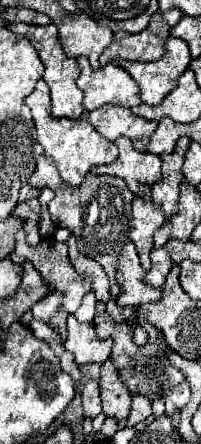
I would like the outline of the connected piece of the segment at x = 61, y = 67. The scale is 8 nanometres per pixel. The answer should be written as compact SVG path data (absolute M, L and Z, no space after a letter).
M48 24L48 26L30 26L28 28L28 34L26 38L32 42L32 46L38 50L44 66L46 66L46 72L44 72L44 80L46 84L50 86L50 96L52 96L52 114L56 118L80 118L82 114L82 90L76 86L76 80L80 76L80 66L74 58L68 58L64 52L62 52L62 46L58 42L58 28L54 24Z

